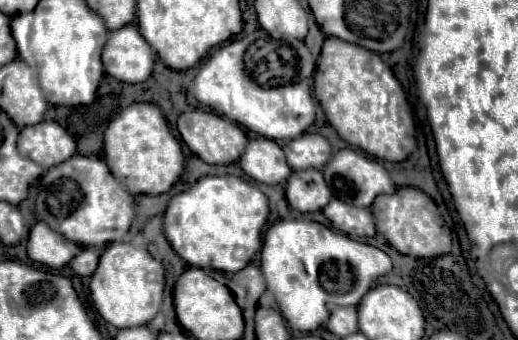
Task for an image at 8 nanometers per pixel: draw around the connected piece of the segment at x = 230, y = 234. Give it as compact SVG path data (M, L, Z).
M204 176L190 190L176 194L164 214L164 232L176 254L192 266L226 274L240 272L262 246L268 198L238 176Z

